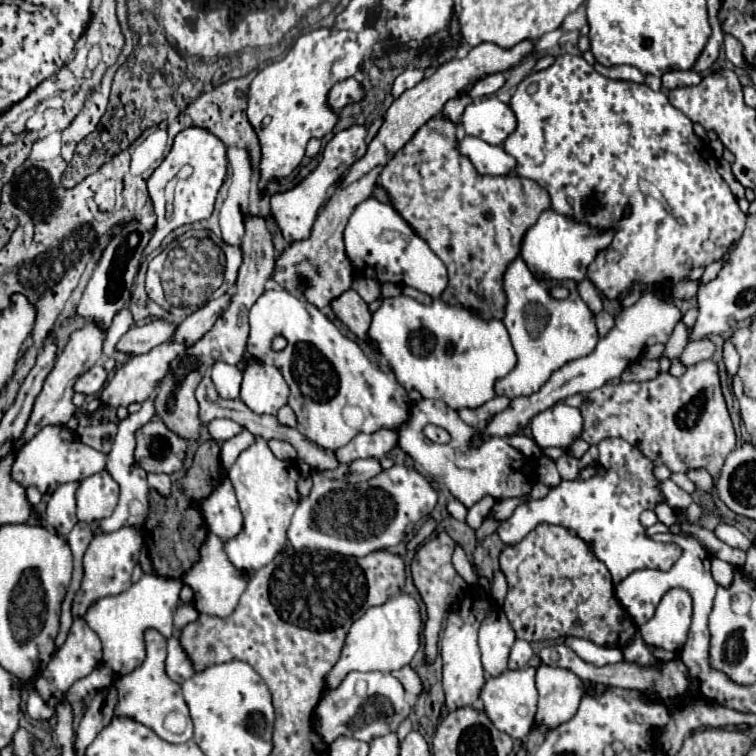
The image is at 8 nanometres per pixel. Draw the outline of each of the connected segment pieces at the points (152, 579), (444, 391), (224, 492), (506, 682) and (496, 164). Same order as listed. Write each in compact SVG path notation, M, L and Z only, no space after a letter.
M144 574L136 584L130 586L130 590L118 596L106 596L96 600L88 608L84 620L102 640L104 666L112 668L116 676L124 676L126 672L138 668L138 664L142 664L142 660L146 658L144 632L150 628L158 630L164 638L170 638L174 630L172 608L178 606L180 590L182 590L182 580L162 580L162 576Z
M404 294L384 298L382 306L372 314L368 336L378 346L380 354L390 362L398 382L406 390L416 388L422 398L442 400L454 410L474 410L492 400L494 384L516 366L516 354L502 320L482 320L478 312L458 304L446 304L442 298L432 300L432 304L420 304Z
M228 478L206 500L202 500L202 516L206 516L210 532L222 540L230 540L242 530L242 512Z
M522 668L522 670L506 670L496 678L490 678L482 688L482 702L484 712L492 720L492 724L506 732L512 738L526 738L530 730L534 728L534 714L536 714L536 702L538 702L538 690L534 682L534 668Z
M466 136L460 140L460 152L470 158L480 174L506 176L516 170L516 160L502 146L492 146L482 138Z

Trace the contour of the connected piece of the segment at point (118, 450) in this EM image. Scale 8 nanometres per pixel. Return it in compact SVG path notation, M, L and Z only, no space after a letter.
M146 400L146 402L142 402L142 408L138 412L130 414L128 418L120 420L120 424L118 424L118 434L114 438L110 454L106 456L106 470L110 472L110 476L120 486L120 500L118 500L118 506L112 512L112 516L104 518L100 522L102 532L114 532L114 530L118 530L122 526L144 524L144 520L146 520L146 514L148 514L148 484L146 484L146 472L136 466L134 448L136 448L136 432L138 432L138 428L142 428L142 424L148 424L152 420L152 416L154 416L154 404L152 404L152 400Z

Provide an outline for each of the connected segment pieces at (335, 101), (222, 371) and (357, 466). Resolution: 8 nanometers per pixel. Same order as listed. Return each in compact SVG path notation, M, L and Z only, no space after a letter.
M346 78L346 80L338 82L338 84L334 84L332 90L328 92L328 106L330 106L334 112L338 112L338 110L342 110L346 104L360 100L362 96L364 96L364 94L362 94L360 84L358 84L354 78Z
M216 362L212 368L212 380L218 390L218 394L224 400L238 400L240 398L240 384L242 384L242 368Z
M366 458L366 460L354 460L348 468L348 482L350 484L358 484L358 482L366 482L374 476L378 476L378 472L382 472L382 466L376 458Z

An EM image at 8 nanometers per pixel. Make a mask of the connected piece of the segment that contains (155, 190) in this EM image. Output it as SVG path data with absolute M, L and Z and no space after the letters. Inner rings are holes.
M190 126L186 130L182 130L172 144L172 150L168 152L168 156L162 160L162 164L152 172L150 180L148 180L148 194L154 206L154 214L156 214L156 228L150 240L150 248L158 248L160 242L176 228L184 226L184 224L194 224L200 222L204 218L210 218L212 210L214 210L214 202L216 202L216 194L226 178L226 146L222 144L222 140L218 140L210 130L206 128L198 128L198 126ZM184 166L192 166L194 172L188 178L178 178L176 180L176 190L174 190L174 216L168 222L164 216L164 188L170 180L174 180L180 172L180 168Z

